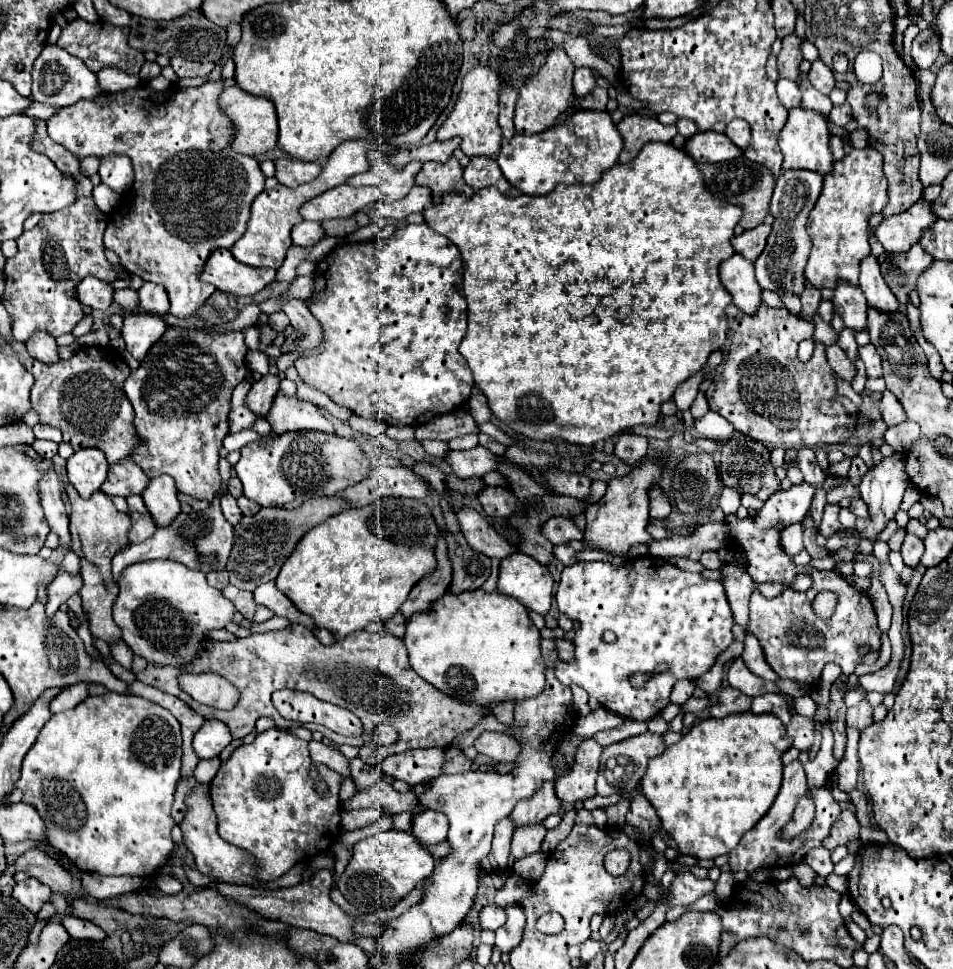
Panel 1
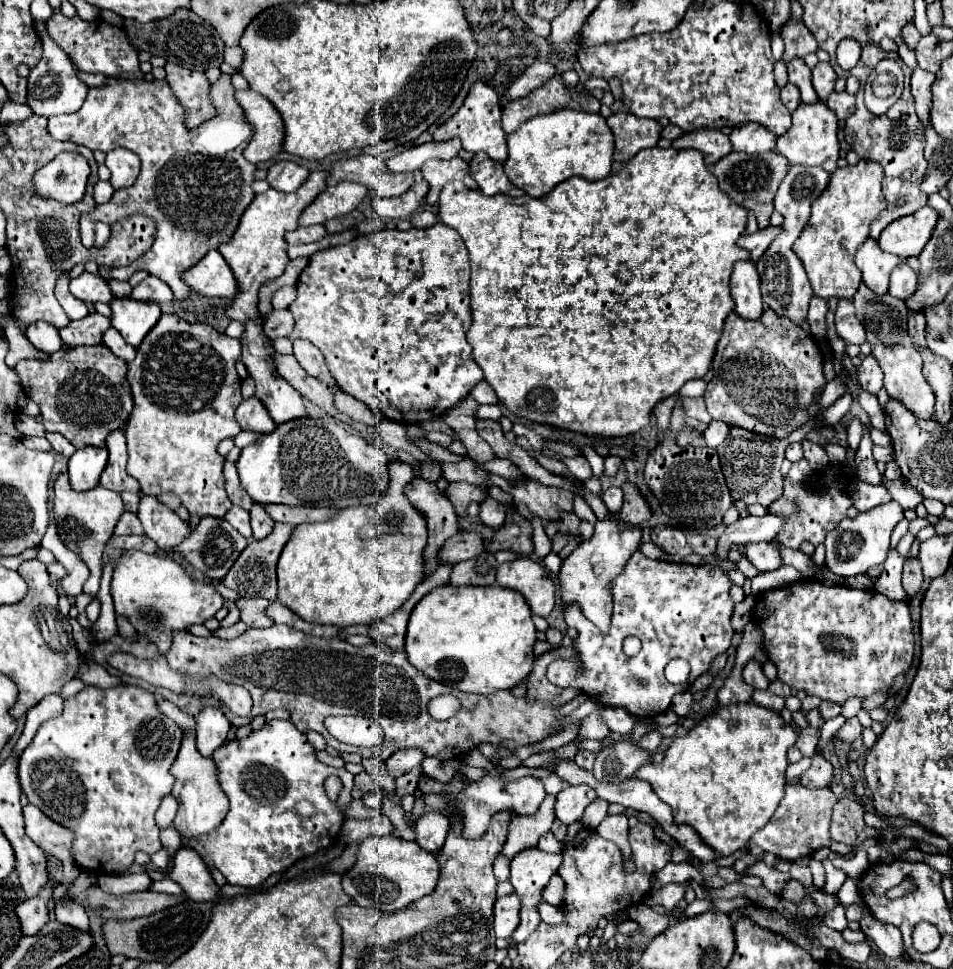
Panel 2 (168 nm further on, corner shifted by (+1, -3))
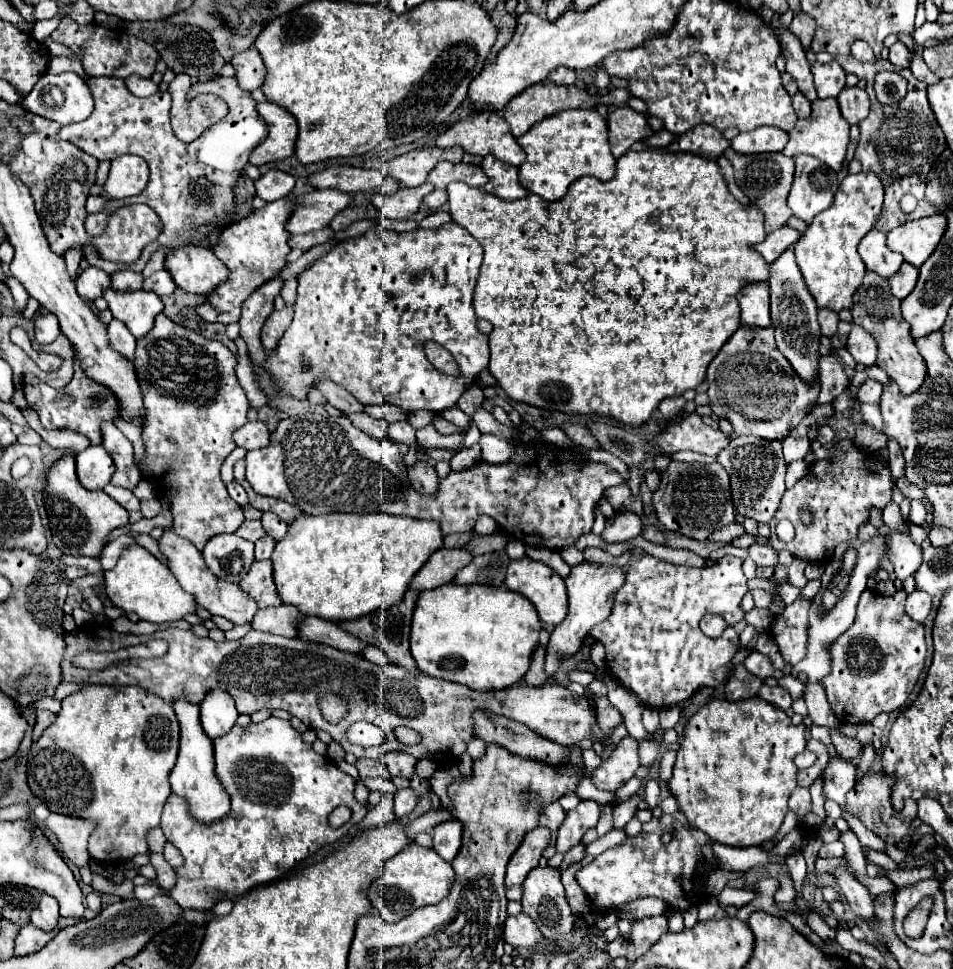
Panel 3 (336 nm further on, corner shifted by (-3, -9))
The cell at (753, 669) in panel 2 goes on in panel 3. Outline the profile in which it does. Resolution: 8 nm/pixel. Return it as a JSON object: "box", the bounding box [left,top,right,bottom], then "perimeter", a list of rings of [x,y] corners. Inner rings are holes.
{"box":[743,651,783,681],"perimeter":[[[753,651],[753,653],[743,661],[743,665],[745,665],[745,669],[747,669],[749,673],[755,673],[755,677],[759,677],[759,679],[763,679],[763,681],[765,681],[767,677],[775,677],[775,679],[781,679],[781,677],[783,677],[781,671],[777,671],[777,669],[771,667],[769,657],[763,655],[763,653],[759,653],[759,651]]]}

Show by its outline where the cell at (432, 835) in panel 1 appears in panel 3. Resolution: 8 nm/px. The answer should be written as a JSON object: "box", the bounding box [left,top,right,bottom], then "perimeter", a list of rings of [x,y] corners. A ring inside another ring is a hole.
{"box":[433,819,461,861],"perimeter":[[[449,819],[445,823],[439,823],[433,829],[433,849],[445,859],[453,861],[459,847],[461,847],[461,823],[457,819]]]}

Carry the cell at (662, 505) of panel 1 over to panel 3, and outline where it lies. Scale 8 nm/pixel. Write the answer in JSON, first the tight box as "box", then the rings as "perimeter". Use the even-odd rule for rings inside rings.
{"box":[603,511,643,543],"perimeter":[[[621,511],[621,513],[613,515],[611,519],[607,519],[603,539],[609,543],[627,541],[627,539],[637,537],[641,531],[643,531],[641,519],[633,511]]]}

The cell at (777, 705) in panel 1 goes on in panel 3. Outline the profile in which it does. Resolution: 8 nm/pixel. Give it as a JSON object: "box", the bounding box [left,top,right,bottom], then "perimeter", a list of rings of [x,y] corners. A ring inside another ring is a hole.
{"box":[759,685,791,711],"perimeter":[[[763,685],[761,689],[759,689],[759,697],[763,699],[763,701],[767,701],[767,703],[771,703],[773,707],[779,707],[779,709],[783,709],[783,711],[787,711],[789,707],[791,707],[791,697],[789,697],[789,693],[785,691],[785,689],[781,689],[781,687],[769,687],[769,685]]]}

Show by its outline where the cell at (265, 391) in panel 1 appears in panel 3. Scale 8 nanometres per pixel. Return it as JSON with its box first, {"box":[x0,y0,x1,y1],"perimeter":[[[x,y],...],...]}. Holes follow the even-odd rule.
{"box":[233,421,271,451],"perimeter":[[[249,421],[233,433],[233,441],[239,447],[251,451],[251,449],[267,447],[269,445],[269,435],[271,435],[271,431],[269,431],[265,421]]]}

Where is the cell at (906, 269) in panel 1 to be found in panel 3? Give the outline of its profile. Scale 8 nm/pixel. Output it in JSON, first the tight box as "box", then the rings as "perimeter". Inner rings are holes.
{"box":[889,263,919,299],"perimeter":[[[903,263],[901,269],[889,279],[891,293],[893,293],[897,299],[905,299],[905,297],[915,289],[917,277],[919,277],[917,267],[913,267],[911,263]]]}

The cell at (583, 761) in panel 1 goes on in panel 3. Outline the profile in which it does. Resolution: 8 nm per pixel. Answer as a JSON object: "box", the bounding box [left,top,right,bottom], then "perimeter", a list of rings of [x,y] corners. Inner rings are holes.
{"box":[557,801,599,853],"perimeter":[[[581,801],[573,811],[565,813],[565,821],[557,831],[557,851],[565,853],[581,843],[587,829],[595,827],[599,819],[599,805],[595,801]]]}

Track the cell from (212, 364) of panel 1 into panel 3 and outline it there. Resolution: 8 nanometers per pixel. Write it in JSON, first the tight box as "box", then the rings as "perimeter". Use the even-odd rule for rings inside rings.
{"box":[133,313,251,551],"perimeter":[[[159,313],[153,331],[147,333],[143,339],[137,339],[133,365],[145,405],[145,423],[141,435],[145,455],[137,463],[137,469],[143,479],[165,485],[165,495],[169,499],[169,509],[173,515],[173,531],[189,539],[201,551],[213,535],[235,533],[245,519],[241,507],[229,497],[225,483],[221,481],[221,465],[225,457],[237,447],[233,441],[233,433],[247,423],[247,411],[251,407],[235,377],[237,359],[223,343],[205,339],[191,329],[183,329],[181,325],[175,325],[169,317]],[[187,471],[189,487],[185,485],[185,481],[183,485],[177,481],[177,477],[187,475]]]}

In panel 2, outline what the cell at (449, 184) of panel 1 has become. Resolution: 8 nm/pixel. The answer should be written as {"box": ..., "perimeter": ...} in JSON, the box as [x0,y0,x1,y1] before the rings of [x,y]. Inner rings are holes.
{"box":[421,157,477,205],"perimeter":[[[453,157],[451,161],[439,161],[439,159],[429,159],[423,167],[421,173],[425,181],[429,183],[429,193],[425,201],[429,205],[435,205],[439,201],[439,193],[445,183],[449,181],[463,181],[469,189],[477,189],[475,179],[469,175],[469,163],[465,163],[461,157]]]}

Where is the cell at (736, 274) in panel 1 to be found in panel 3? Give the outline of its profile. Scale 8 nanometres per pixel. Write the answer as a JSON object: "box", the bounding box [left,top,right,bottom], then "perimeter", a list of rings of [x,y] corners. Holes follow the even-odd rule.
{"box":[737,281,769,327],"perimeter":[[[767,281],[747,283],[739,293],[737,301],[741,307],[741,323],[749,327],[769,327],[769,285]]]}

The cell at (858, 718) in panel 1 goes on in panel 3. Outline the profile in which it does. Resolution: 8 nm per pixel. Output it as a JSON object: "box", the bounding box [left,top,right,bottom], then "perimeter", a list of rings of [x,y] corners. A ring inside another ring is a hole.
{"box":[831,723,861,759],"perimeter":[[[837,723],[835,729],[831,729],[831,741],[835,745],[835,751],[843,759],[855,759],[861,753],[861,743],[855,737],[845,737],[843,735],[843,723]]]}

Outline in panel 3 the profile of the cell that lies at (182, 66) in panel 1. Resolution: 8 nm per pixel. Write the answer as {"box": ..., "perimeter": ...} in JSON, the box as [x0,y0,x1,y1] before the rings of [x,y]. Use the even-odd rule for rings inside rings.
{"box":[169,75,227,143],"perimeter":[[[175,75],[169,83],[169,93],[173,97],[171,125],[183,143],[195,141],[205,129],[219,123],[227,113],[225,101],[213,93],[203,93],[189,99],[187,95],[191,85],[191,77],[187,75]]]}

